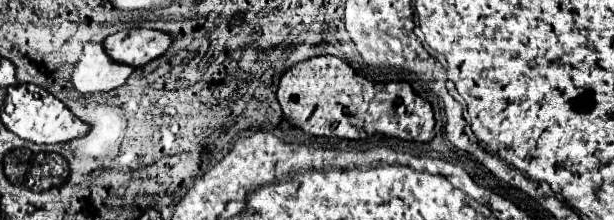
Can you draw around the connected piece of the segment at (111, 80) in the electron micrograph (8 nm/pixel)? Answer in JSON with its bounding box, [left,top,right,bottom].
[70,43,134,93]

